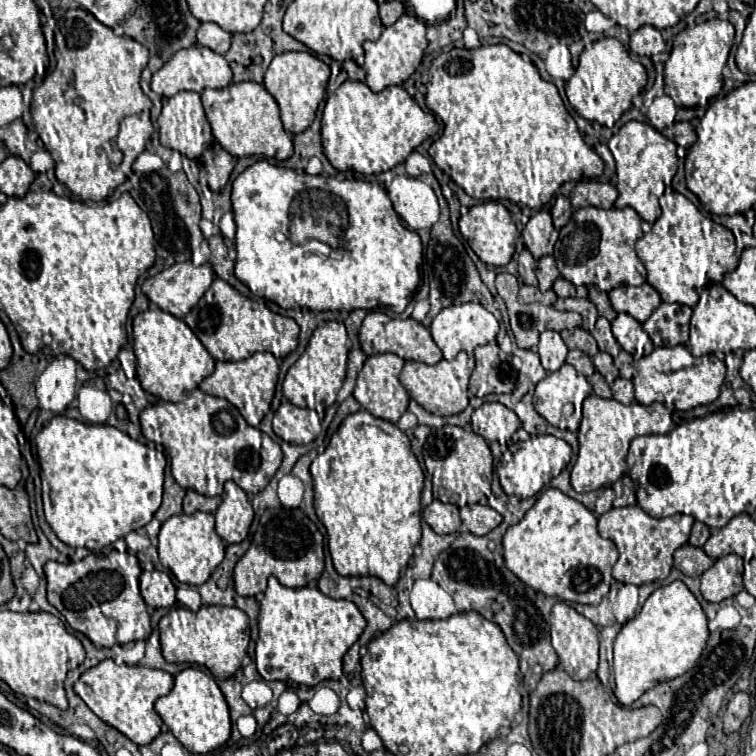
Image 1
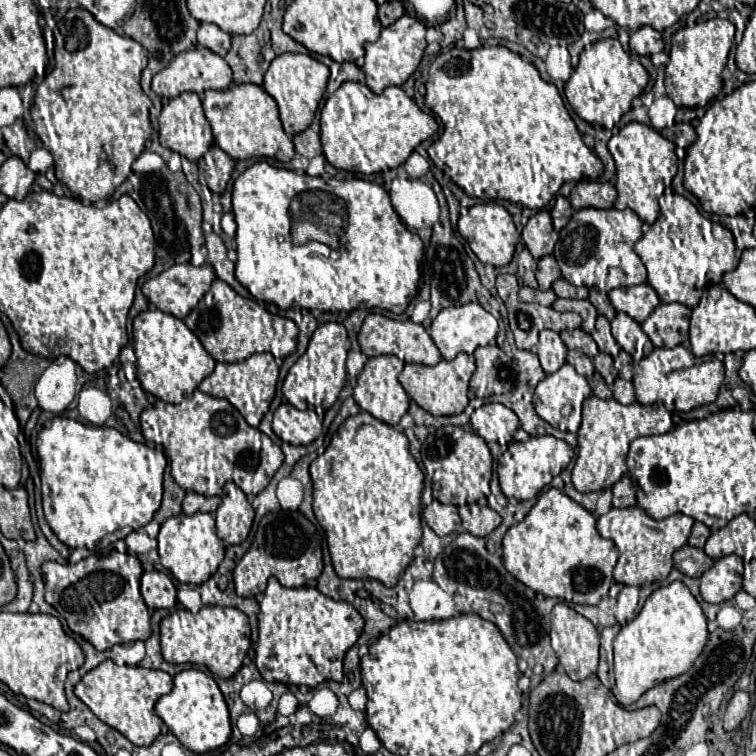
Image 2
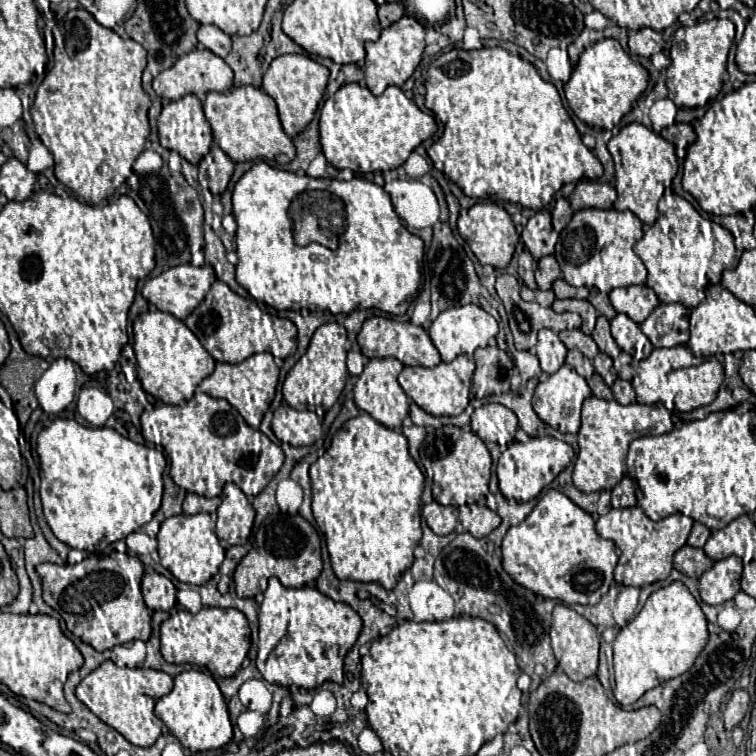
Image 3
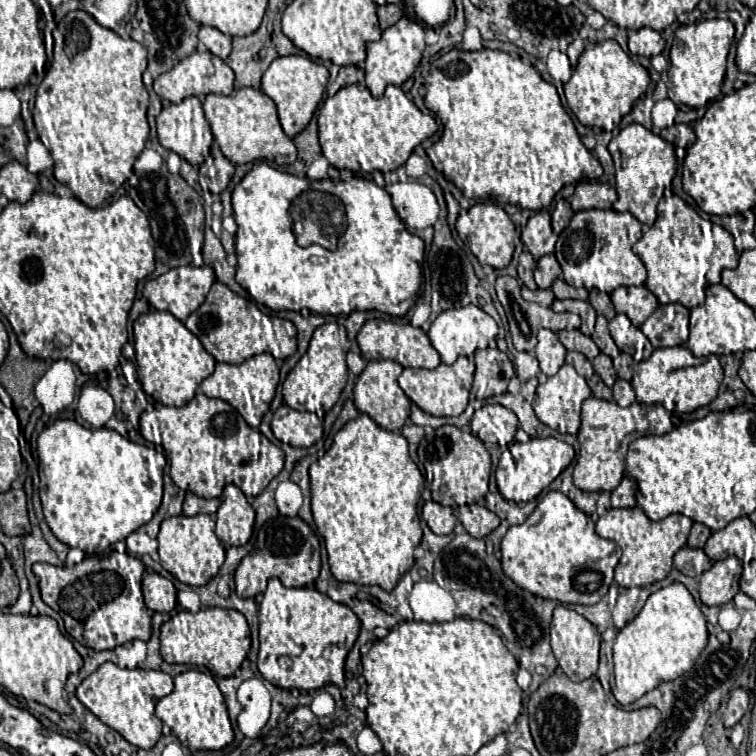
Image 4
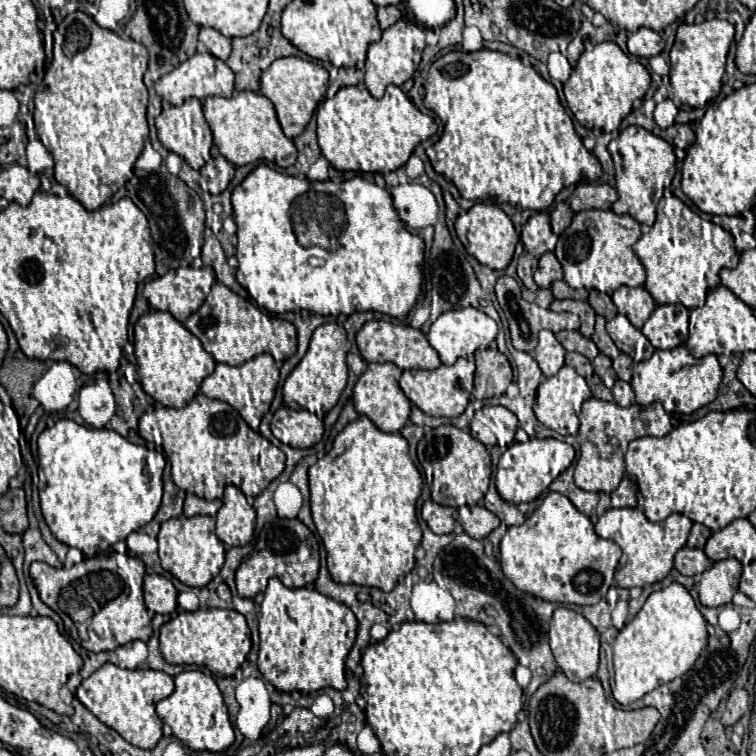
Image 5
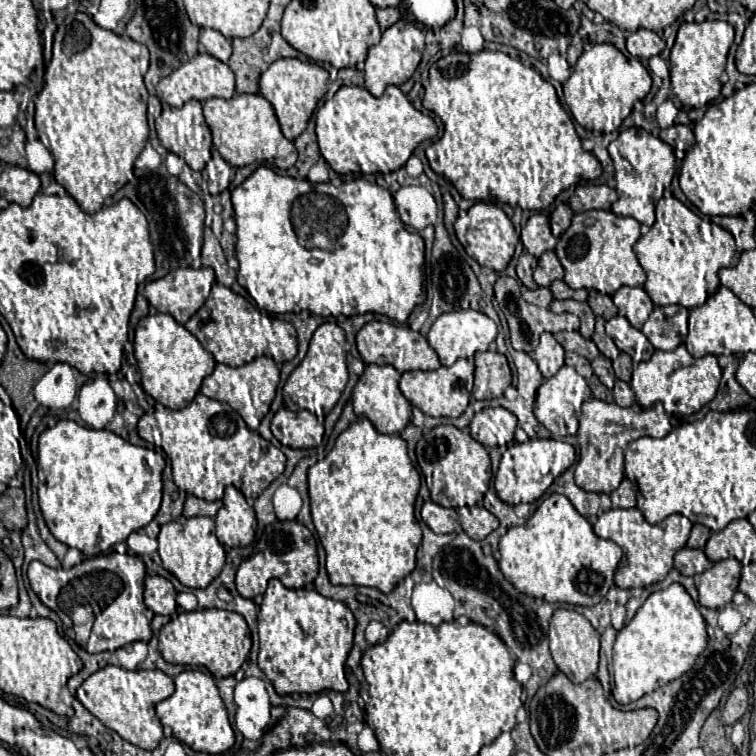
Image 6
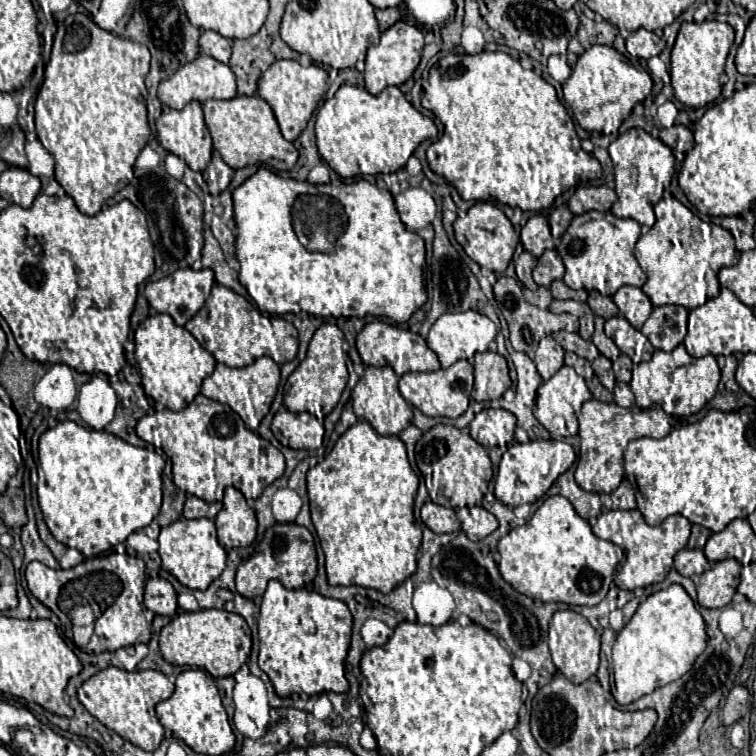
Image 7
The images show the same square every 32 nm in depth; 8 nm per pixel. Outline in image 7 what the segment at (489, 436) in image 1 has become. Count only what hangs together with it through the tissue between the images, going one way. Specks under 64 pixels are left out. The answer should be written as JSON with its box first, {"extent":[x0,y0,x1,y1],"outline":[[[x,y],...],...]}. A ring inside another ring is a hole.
{"extent":[468,408,516,455],"outline":[[[486,408],[474,416],[468,428],[470,436],[480,442],[488,453],[492,448],[498,448],[503,455],[508,444],[514,442],[516,416],[502,408]]]}

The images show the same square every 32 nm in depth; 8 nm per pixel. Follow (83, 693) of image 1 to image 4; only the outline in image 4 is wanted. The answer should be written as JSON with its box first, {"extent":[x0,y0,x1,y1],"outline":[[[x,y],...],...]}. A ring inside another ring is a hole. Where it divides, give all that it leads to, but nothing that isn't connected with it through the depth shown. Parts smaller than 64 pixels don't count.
{"extent":[76,662,174,748],"outline":[[[104,662],[94,670],[82,684],[76,688],[76,698],[104,724],[120,732],[132,746],[152,748],[162,736],[162,720],[156,718],[156,702],[170,694],[174,688],[172,678],[160,670],[142,670],[142,668],[118,668],[114,662]]]}

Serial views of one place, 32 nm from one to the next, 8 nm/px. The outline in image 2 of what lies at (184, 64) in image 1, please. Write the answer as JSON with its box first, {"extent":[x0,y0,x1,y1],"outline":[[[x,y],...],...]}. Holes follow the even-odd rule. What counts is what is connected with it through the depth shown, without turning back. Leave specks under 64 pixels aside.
{"extent":[152,48,232,98],"outline":[[[192,48],[192,50],[176,54],[174,60],[152,78],[152,90],[164,98],[174,98],[182,92],[204,94],[206,90],[226,90],[230,84],[232,84],[230,66],[226,64],[222,56],[214,54],[208,48]]]}

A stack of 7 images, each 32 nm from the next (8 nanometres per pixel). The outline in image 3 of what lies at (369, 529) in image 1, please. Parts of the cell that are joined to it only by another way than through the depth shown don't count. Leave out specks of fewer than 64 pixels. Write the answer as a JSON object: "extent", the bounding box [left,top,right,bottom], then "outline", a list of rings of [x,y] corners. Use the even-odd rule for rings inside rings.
{"extent":[310,412,424,590],"outline":[[[360,412],[358,416],[350,418],[348,422],[344,422],[344,426],[334,434],[330,448],[324,452],[324,456],[320,456],[312,466],[310,466],[310,478],[312,478],[312,510],[314,510],[314,518],[318,528],[322,530],[322,534],[326,536],[326,544],[328,544],[328,552],[330,552],[330,562],[332,562],[332,570],[336,572],[336,576],[340,576],[340,580],[356,580],[356,582],[378,582],[384,588],[392,590],[396,586],[396,582],[400,580],[400,576],[406,572],[406,568],[412,566],[414,560],[414,548],[418,546],[420,538],[422,538],[422,528],[420,528],[420,496],[424,490],[424,474],[420,472],[418,464],[412,460],[412,456],[408,454],[408,440],[400,430],[394,428],[386,428],[382,426],[378,420],[374,420],[370,414]]]}

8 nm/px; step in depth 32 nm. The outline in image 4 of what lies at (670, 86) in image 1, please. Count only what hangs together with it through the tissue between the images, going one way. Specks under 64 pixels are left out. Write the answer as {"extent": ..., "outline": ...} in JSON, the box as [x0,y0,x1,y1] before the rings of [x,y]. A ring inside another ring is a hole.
{"extent":[668,20,735,108],"outline":[[[704,20],[690,26],[680,26],[674,32],[668,68],[668,97],[678,106],[700,108],[718,98],[726,72],[726,56],[734,40],[735,27],[730,20]]]}

